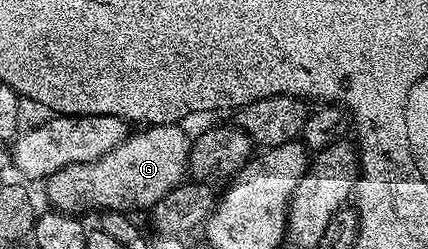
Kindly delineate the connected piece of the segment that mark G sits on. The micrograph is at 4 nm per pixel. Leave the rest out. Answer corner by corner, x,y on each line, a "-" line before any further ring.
153,123
148,126
146,133
137,133
116,145
107,155
95,159
91,163
75,163
55,171
44,182
43,188
49,196
49,201
58,213
81,215
84,209
97,209
96,211
134,211
133,209
145,209
156,205
159,199
163,199
172,189
182,184
189,168
190,134
181,130
177,123

